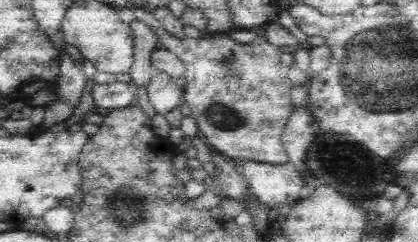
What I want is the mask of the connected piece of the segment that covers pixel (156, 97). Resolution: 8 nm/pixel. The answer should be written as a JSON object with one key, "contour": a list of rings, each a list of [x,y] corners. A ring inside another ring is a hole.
{"contour":[[[162,72],[154,73],[147,86],[150,104],[158,115],[171,114],[183,105],[184,89],[178,87],[173,79]]]}

